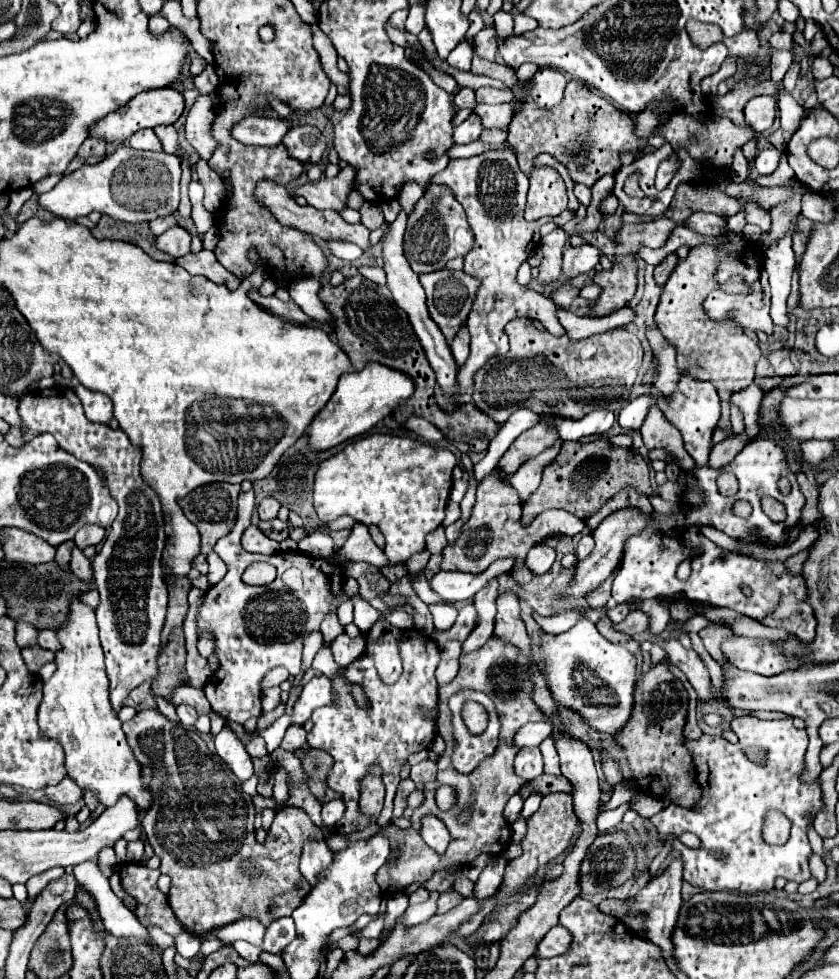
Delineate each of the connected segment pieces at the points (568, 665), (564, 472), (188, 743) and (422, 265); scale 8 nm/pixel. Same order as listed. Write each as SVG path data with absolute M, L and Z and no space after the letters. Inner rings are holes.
M582 618L572 630L564 634L546 634L542 644L546 654L540 658L540 664L554 698L562 706L578 710L596 730L618 734L620 728L630 722L634 710L636 658L626 648L622 650L620 646L608 642L586 618ZM594 706L604 706L602 718Z
M606 436L592 442L562 442L558 456L542 470L542 482L536 492L522 504L522 524L528 526L540 512L550 508L566 510L582 520L602 508L624 486L636 486L652 494L646 460L632 448L614 448Z
M158 708L140 710L130 722L124 722L122 728L136 760L152 768L152 778L146 784L152 802L144 812L142 830L146 830L154 854L162 860L160 872L172 876L168 904L174 910L176 918L186 926L186 930L198 936L216 926L232 924L242 916L258 918L264 926L268 926L276 918L290 916L312 890L308 880L302 880L302 874L298 870L302 846L310 840L324 840L322 830L310 820L306 810L288 806L278 812L268 831L266 842L258 844L254 840L256 810L250 794L242 790L240 780L234 776L228 764L216 758L200 736L188 738L188 730L182 728L180 722L168 720Z
M430 184L424 196L416 202L408 214L408 226L404 234L404 256L416 274L442 270L444 264L456 256L466 256L472 250L474 234L466 222L464 208L456 200L452 188L442 184Z

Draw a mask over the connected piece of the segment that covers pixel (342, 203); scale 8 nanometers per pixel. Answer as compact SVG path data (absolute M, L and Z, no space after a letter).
M350 164L344 166L340 170L340 174L336 178L324 178L316 184L304 184L300 188L296 188L292 194L294 196L304 196L308 200L308 204L312 204L318 210L344 210L346 208L346 200L350 196L350 192L354 190L354 180L356 180L356 168L352 168Z

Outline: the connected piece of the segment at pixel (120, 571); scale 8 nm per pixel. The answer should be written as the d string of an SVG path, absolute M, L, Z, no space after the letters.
M54 386L48 390L36 390L28 392L22 398L20 404L20 416L24 424L24 440L32 440L38 434L52 434L62 450L68 454L74 454L76 458L88 462L94 466L100 476L104 476L104 484L110 490L110 496L118 502L118 516L110 528L108 538L104 540L100 552L92 558L92 570L96 578L96 588L100 592L100 604L96 608L96 620L100 630L100 642L106 654L106 674L110 680L110 702L112 710L118 714L122 708L122 702L128 698L128 694L140 686L144 680L156 678L158 664L158 646L160 646L160 632L166 618L166 606L168 606L168 588L162 576L160 558L164 548L164 528L162 528L162 512L160 512L160 500L158 496L142 482L140 478L140 448L132 446L128 436L120 430L112 430L106 424L92 424L82 410L82 404L72 388L66 386Z

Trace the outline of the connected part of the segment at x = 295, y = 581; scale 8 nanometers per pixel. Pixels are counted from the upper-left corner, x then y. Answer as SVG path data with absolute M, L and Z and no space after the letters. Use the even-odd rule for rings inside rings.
M254 490L240 492L236 524L232 532L220 538L214 546L214 552L226 562L228 574L206 592L202 610L198 614L198 632L204 632L206 628L214 630L216 652L220 656L220 668L204 688L206 698L214 712L218 712L224 720L234 720L238 724L244 724L248 718L262 714L260 682L264 674L276 666L296 670L298 674L306 636L314 630L320 630L326 614L330 614L342 602L350 600L350 596L344 592L342 566L334 560L312 558L304 552L294 552L294 556L288 552L276 552L270 556L246 552L240 544L240 538L252 518L254 508ZM252 562L268 562L276 566L278 576L274 584L266 588L244 584L242 574ZM330 574L336 574L336 590ZM272 628L274 632L270 632Z

